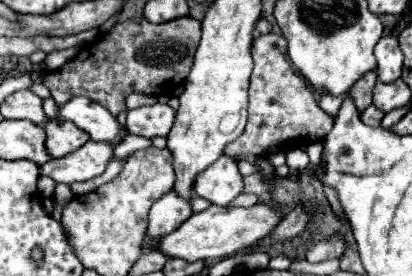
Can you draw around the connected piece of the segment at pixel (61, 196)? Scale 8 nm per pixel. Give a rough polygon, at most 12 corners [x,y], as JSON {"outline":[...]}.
{"outline":[[56,184],[53,193],[55,206],[72,200],[68,185]]}

